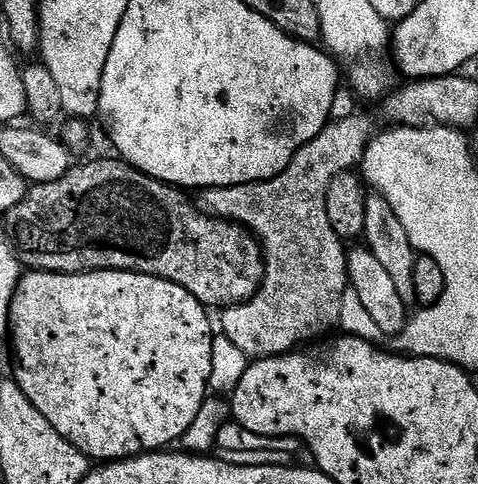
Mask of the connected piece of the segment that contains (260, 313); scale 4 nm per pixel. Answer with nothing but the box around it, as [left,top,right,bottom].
[196,115,372,360]

